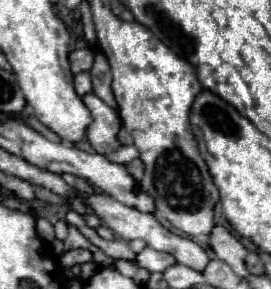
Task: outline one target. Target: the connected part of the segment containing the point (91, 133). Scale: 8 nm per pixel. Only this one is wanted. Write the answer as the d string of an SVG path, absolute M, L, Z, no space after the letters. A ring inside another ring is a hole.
M88 92L82 102L86 104L86 108L92 114L92 122L86 128L86 140L92 144L92 148L98 154L108 154L110 150L114 150L116 138L118 138L118 130L120 130L120 116L116 114L114 108L110 108L106 102L102 102L96 94Z

